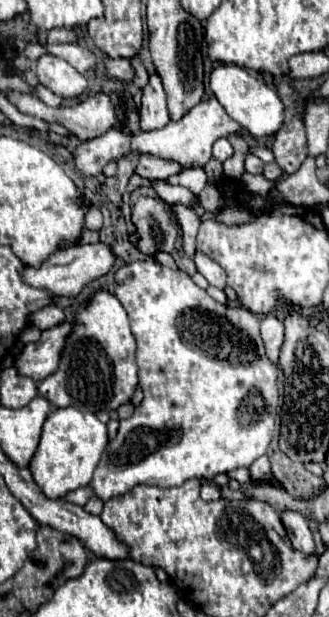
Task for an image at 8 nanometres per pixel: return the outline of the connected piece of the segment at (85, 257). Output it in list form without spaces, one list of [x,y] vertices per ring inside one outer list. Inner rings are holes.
[[[102,242],[88,244],[88,246],[74,246],[74,248],[64,248],[64,250],[58,250],[58,252],[50,254],[42,262],[40,268],[24,266],[22,282],[28,284],[28,286],[46,290],[54,296],[78,296],[84,286],[88,286],[90,282],[104,276],[112,268],[112,264],[114,264],[114,256],[112,256],[110,248]]]

